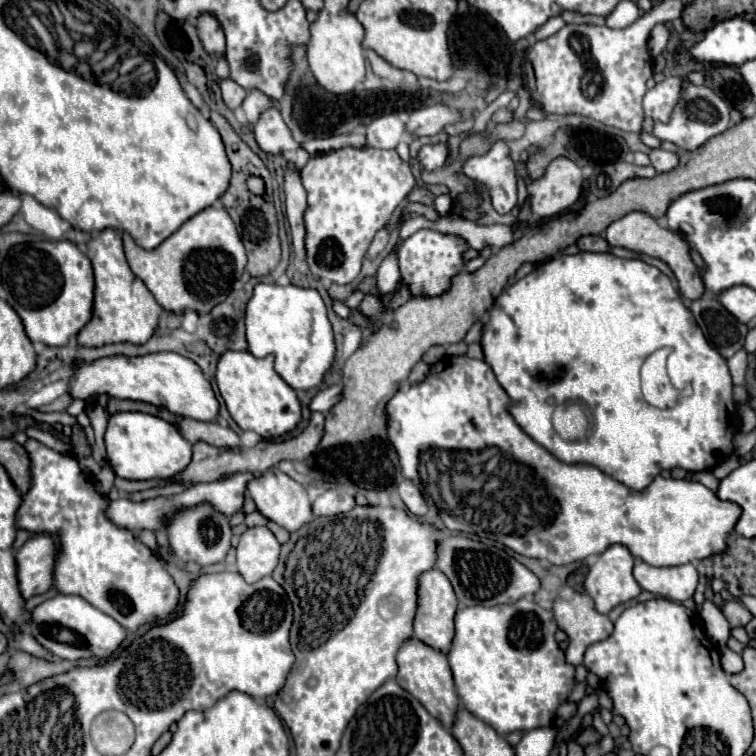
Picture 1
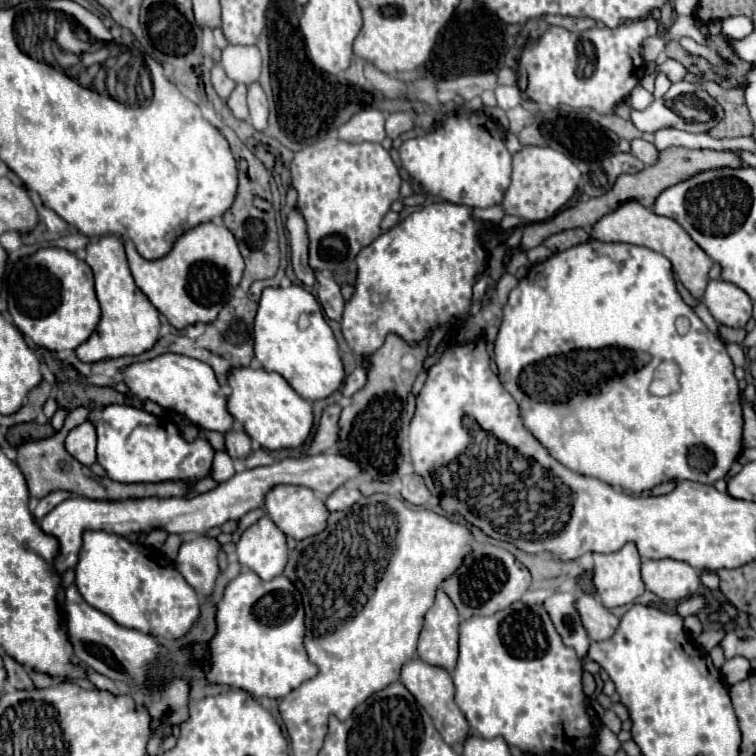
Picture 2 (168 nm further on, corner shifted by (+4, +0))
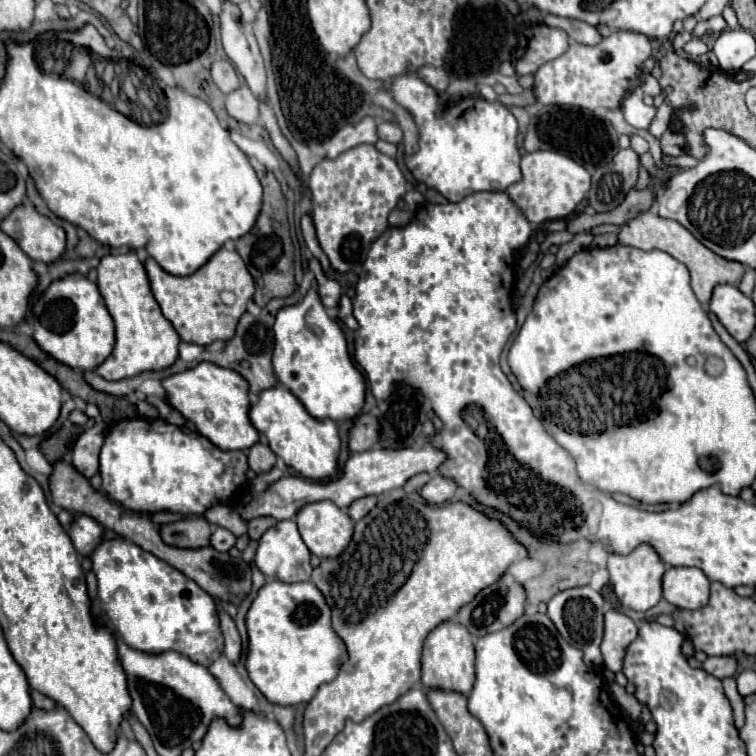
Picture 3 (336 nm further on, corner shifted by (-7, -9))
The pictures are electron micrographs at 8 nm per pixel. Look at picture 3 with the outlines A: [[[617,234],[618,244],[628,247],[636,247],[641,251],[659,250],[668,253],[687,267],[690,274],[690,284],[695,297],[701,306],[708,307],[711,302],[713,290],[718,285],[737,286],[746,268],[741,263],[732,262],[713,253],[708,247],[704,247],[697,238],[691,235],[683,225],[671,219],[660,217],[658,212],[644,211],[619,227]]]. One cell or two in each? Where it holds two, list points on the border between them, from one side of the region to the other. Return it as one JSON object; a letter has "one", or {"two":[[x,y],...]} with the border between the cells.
{"A":"one"}

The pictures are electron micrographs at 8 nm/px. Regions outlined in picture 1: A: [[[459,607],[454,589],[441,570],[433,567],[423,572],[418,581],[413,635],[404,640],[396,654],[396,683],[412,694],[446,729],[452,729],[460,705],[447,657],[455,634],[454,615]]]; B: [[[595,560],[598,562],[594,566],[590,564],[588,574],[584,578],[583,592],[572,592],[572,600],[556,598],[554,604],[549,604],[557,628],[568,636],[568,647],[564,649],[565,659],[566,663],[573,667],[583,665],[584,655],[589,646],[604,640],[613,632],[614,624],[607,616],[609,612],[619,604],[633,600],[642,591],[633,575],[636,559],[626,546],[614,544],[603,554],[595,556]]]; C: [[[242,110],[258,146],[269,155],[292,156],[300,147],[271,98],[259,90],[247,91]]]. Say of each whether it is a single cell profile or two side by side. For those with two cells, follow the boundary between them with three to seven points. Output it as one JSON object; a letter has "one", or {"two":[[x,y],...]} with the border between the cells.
{"A":{"two":[[412,635],[429,645],[446,653]]},"B":{"two":[[583,592],[592,600],[593,607],[606,615]]},"C":{"two":[[274,105],[269,106],[250,126]]}}

